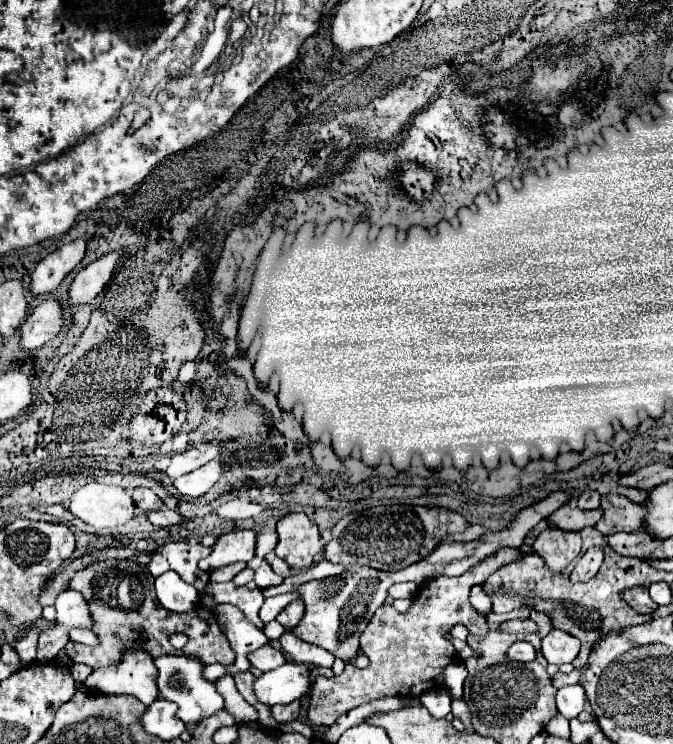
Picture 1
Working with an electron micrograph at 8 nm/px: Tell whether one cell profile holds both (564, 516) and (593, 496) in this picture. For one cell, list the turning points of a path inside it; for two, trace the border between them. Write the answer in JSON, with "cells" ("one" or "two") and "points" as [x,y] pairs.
{"cells":"two","points":[[574,502],[582,510],[595,510],[600,508]]}

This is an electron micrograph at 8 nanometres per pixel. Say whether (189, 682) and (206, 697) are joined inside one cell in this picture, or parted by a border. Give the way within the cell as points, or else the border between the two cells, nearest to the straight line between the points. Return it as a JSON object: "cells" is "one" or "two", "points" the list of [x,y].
{"cells":"one","points":[[199,687]]}

